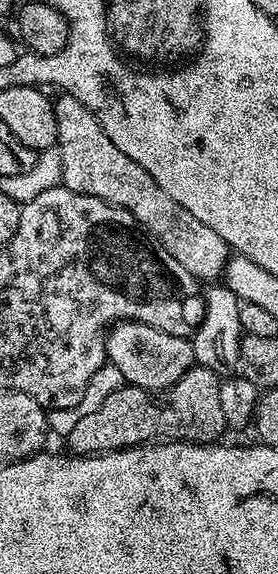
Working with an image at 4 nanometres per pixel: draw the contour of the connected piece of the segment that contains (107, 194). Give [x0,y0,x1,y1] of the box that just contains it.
[54,94,230,282]

